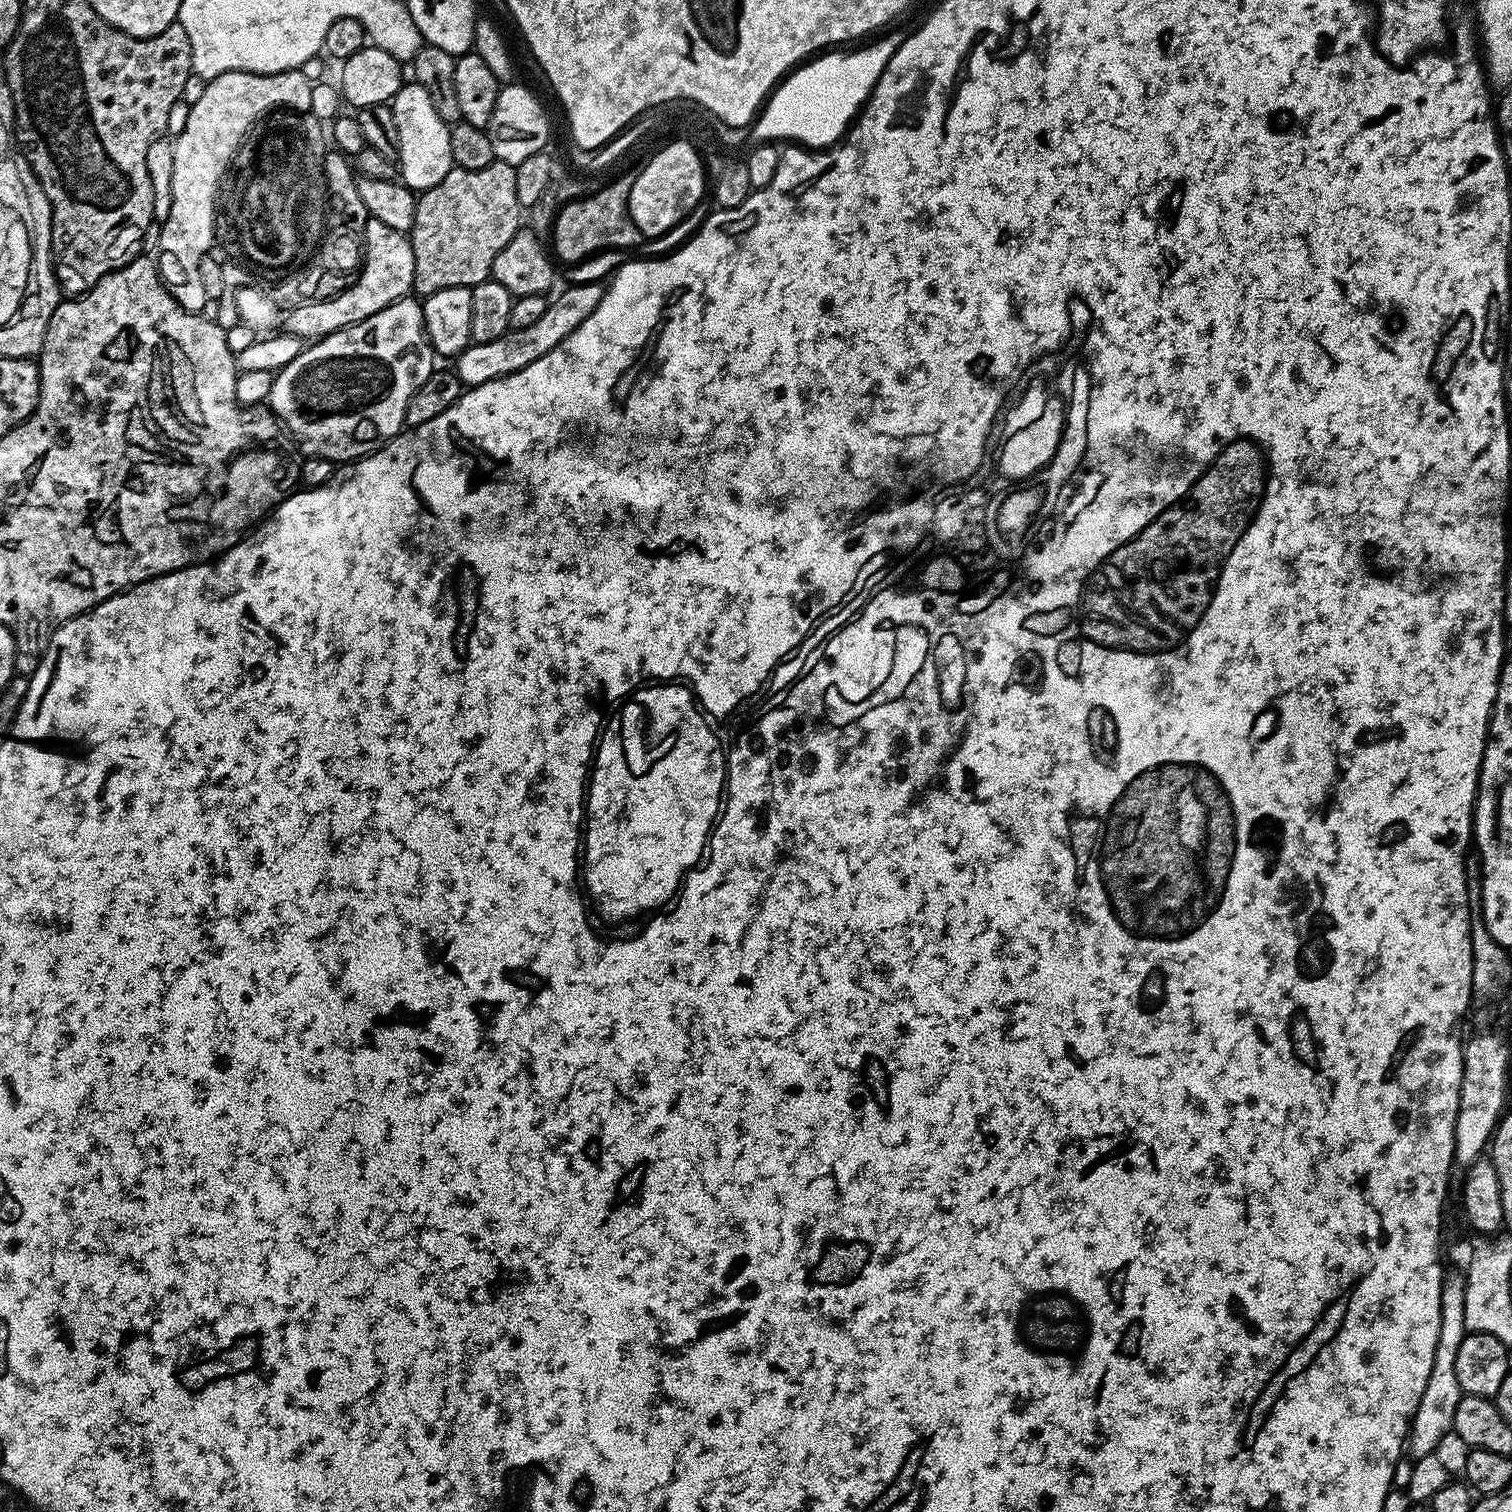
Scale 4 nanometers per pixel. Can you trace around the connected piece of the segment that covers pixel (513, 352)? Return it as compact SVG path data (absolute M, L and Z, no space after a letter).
M572 284L565 292L560 292L555 297L551 297L546 314L542 318L537 318L531 326L522 326L521 328L509 328L502 338L494 338L494 342L482 342L481 344L471 343L454 360L454 371L460 379L461 385L475 386L482 382L490 382L494 378L502 378L506 374L514 374L522 370L522 366L530 366L542 354L550 354L554 346L562 342L602 302L604 297L605 285L601 284Z

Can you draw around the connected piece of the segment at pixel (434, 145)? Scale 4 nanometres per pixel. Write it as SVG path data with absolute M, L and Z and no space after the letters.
M415 82L401 83L390 101L390 107L394 122L398 122L398 176L404 179L401 180L403 187L419 194L427 188L438 186L438 182L442 182L454 166L450 154L450 125L438 118L430 103L430 94L426 94L426 90Z

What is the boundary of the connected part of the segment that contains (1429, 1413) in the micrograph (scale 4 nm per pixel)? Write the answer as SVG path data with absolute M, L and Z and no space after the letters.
M1449 1271L1444 1278L1440 1295L1440 1325L1438 1326L1438 1346L1434 1350L1434 1366L1430 1378L1426 1381L1426 1390L1418 1402L1418 1410L1412 1415L1410 1431L1406 1441L1406 1452L1413 1461L1433 1455L1436 1447L1444 1440L1444 1435L1452 1432L1454 1410L1462 1395L1458 1386L1458 1374L1454 1374L1454 1362L1458 1358L1458 1346L1462 1338L1469 1333L1466 1326L1466 1294L1464 1293L1464 1276Z

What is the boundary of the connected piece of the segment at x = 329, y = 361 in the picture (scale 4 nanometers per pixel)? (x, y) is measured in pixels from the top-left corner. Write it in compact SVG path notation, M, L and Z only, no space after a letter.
M416 298L396 300L390 306L386 306L386 310L378 310L378 314L370 314L370 318L366 318L362 322L352 324L349 328L343 328L334 334L323 336L320 340L309 343L297 354L294 362L290 362L285 368L275 373L267 403L270 405L276 419L298 441L299 451L305 457L321 456L333 462L351 462L360 459L361 456L368 455L369 452L376 451L377 448L383 448L392 437L400 435L405 427L406 402L410 402L414 390L418 390L418 386L422 386L422 382L426 382L426 378L430 378L430 374L434 370L432 360L434 361L434 353L424 331L424 309L421 301Z

